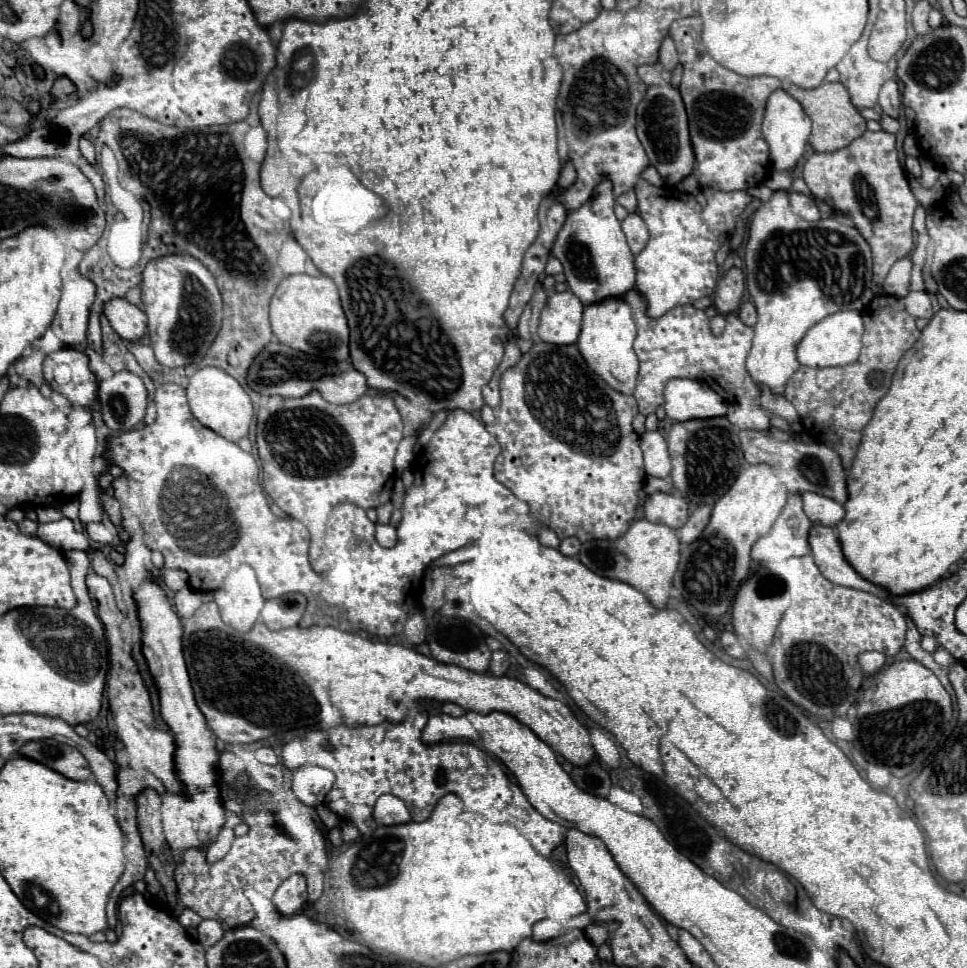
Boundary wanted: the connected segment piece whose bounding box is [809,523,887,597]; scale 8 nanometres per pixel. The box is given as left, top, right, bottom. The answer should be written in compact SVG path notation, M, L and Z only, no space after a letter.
M815 523L809 529L809 549L811 549L811 555L815 559L815 565L819 567L819 571L823 573L823 577L829 579L831 583L853 587L853 589L861 589L861 591L869 591L869 593L875 593L879 597L887 597L885 589L875 587L873 583L865 581L863 577L859 577L845 563L833 527L817 525Z

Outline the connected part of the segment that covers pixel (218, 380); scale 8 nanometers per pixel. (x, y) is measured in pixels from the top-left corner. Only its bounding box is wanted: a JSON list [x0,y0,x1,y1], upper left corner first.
[187,367,253,443]

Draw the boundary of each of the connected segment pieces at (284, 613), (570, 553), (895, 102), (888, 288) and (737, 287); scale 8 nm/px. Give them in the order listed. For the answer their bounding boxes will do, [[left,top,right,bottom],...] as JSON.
[[261,593,305,629],[559,537,581,557],[879,81,901,119],[883,257,913,299],[713,267,745,315]]

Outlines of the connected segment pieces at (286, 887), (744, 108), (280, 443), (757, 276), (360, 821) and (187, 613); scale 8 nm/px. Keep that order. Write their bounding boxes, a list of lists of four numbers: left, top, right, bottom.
[[271,875,307,917],[669,17,781,191],[257,393,405,573],[745,189,873,393],[305,707,567,855],[175,587,201,617]]

